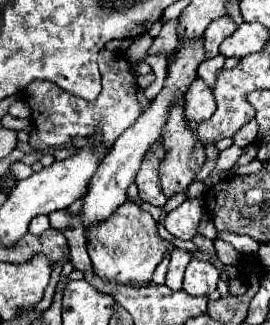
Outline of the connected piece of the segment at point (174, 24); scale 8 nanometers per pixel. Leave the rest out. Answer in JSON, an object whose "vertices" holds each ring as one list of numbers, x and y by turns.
{"vertices":[[178,18,164,22,162,32,160,32,160,36,152,42,148,54,156,54,156,52,170,54,170,52,176,48,176,44,178,44,178,26,180,26]]}

